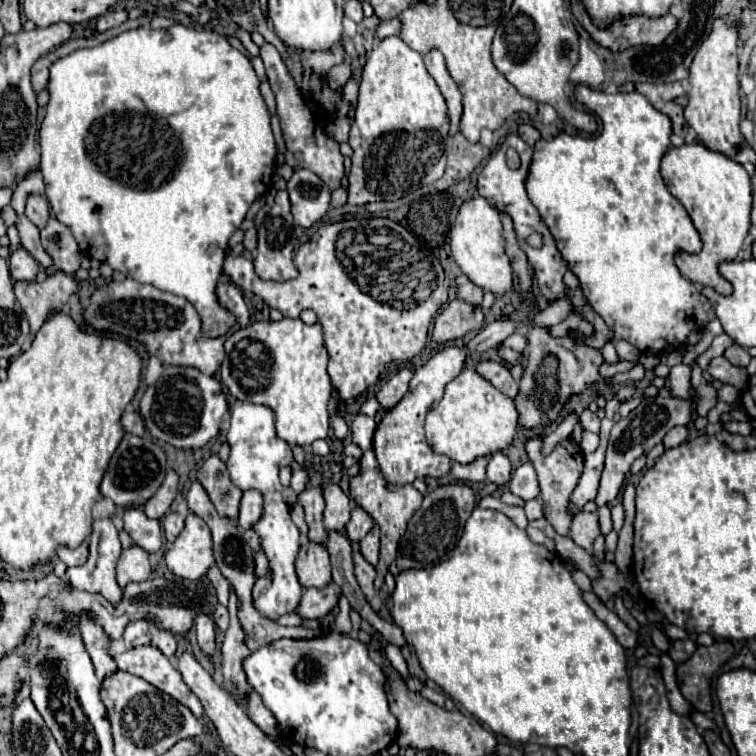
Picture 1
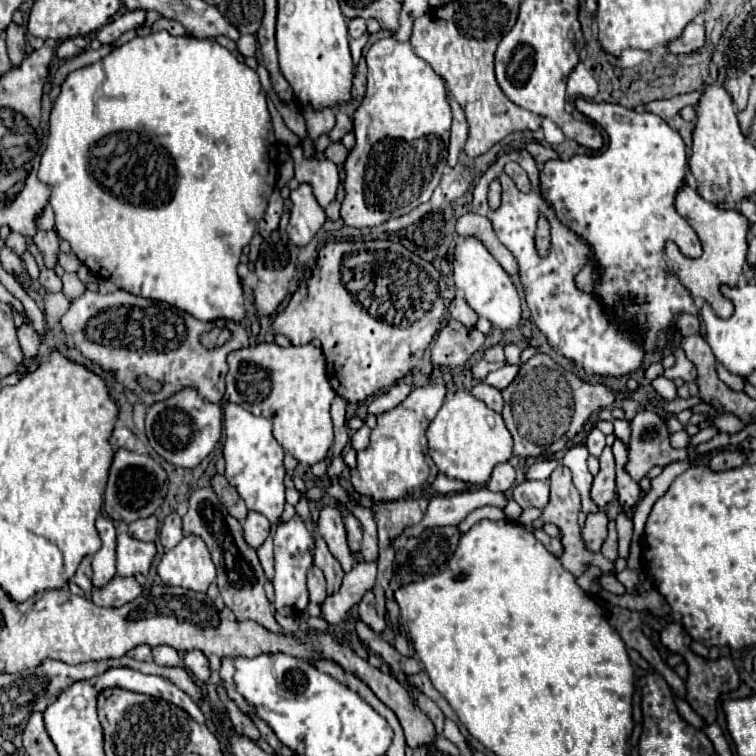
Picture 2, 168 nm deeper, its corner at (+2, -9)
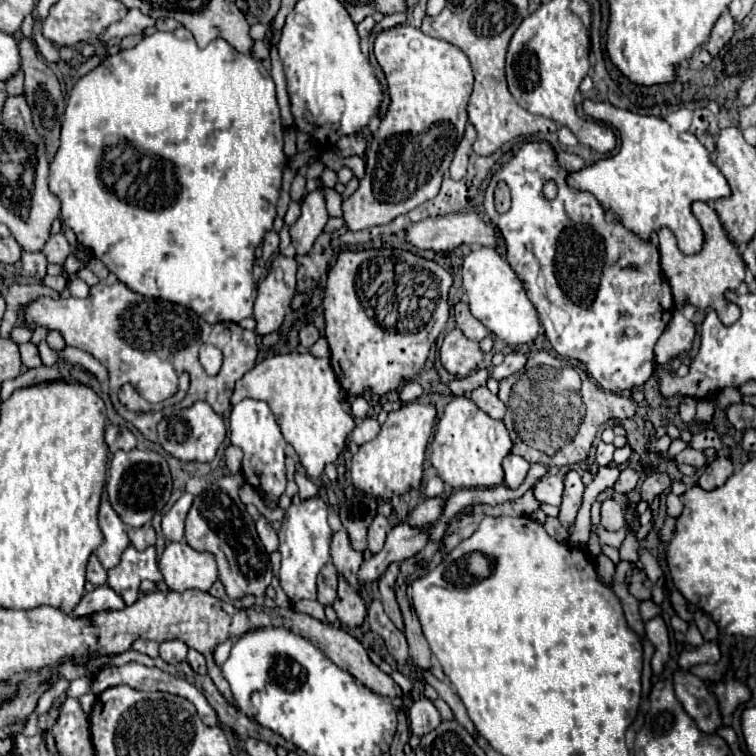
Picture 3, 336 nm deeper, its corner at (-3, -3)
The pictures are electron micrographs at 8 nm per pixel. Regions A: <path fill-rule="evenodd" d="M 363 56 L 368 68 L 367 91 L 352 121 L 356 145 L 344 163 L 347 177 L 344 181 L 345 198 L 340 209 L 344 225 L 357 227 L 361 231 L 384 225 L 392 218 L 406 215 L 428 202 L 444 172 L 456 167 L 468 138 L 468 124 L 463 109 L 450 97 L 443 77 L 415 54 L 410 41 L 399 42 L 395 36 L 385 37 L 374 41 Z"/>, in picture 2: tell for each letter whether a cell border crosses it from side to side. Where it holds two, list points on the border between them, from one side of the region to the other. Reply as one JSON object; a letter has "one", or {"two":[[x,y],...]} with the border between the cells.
{"A":{"two":[[449,96],[447,99],[451,110],[451,126],[446,156],[448,168]]}}

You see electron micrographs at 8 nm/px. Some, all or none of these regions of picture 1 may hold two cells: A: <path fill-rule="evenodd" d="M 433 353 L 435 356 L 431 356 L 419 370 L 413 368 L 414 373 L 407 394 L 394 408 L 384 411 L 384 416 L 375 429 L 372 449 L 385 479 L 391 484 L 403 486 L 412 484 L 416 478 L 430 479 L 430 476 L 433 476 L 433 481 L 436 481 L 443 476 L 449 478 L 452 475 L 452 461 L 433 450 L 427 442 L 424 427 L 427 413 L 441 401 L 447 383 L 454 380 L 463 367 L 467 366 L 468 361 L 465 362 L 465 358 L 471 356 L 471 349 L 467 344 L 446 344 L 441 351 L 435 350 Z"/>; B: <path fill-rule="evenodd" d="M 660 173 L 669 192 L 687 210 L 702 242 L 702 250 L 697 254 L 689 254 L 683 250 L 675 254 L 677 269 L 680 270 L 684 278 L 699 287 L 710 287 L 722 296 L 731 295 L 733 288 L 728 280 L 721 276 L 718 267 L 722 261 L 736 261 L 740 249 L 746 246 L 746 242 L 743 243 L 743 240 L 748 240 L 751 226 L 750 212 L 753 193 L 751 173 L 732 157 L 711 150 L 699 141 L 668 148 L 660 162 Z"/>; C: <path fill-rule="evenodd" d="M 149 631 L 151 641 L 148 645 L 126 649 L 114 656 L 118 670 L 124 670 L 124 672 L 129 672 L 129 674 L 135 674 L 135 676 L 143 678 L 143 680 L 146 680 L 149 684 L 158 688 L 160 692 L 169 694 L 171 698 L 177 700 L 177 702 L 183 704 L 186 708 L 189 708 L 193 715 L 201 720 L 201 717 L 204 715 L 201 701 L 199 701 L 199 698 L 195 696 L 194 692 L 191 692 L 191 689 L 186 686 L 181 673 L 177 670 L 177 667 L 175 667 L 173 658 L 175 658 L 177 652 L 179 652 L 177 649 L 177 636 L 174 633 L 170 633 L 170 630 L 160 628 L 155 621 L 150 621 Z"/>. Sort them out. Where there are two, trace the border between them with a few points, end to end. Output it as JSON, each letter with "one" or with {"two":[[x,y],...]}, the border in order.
{"A":"one","B":"one","C":{"two":[[149,643],[152,643],[166,656],[172,658]]}}

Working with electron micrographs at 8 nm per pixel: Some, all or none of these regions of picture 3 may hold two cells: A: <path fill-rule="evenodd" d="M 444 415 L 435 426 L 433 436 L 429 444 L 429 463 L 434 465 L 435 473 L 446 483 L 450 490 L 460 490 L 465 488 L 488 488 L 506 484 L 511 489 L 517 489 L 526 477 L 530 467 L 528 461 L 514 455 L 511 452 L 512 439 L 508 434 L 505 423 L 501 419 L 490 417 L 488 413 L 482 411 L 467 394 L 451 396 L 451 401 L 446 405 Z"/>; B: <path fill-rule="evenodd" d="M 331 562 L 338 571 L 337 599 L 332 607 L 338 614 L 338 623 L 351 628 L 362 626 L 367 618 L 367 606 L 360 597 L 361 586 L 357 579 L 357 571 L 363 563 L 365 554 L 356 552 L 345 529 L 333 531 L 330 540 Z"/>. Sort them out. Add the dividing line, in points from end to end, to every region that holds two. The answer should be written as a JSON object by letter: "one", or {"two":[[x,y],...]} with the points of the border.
{"A":{"two":[[510,451],[501,463],[503,483]]},"B":{"two":[[339,574],[348,583],[358,592]]}}

